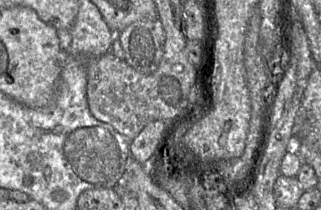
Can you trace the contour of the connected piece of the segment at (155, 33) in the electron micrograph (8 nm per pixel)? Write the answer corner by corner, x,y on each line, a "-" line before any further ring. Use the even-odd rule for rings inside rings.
159,19
136,21
119,32
125,61
136,71
150,75
162,59
165,32

